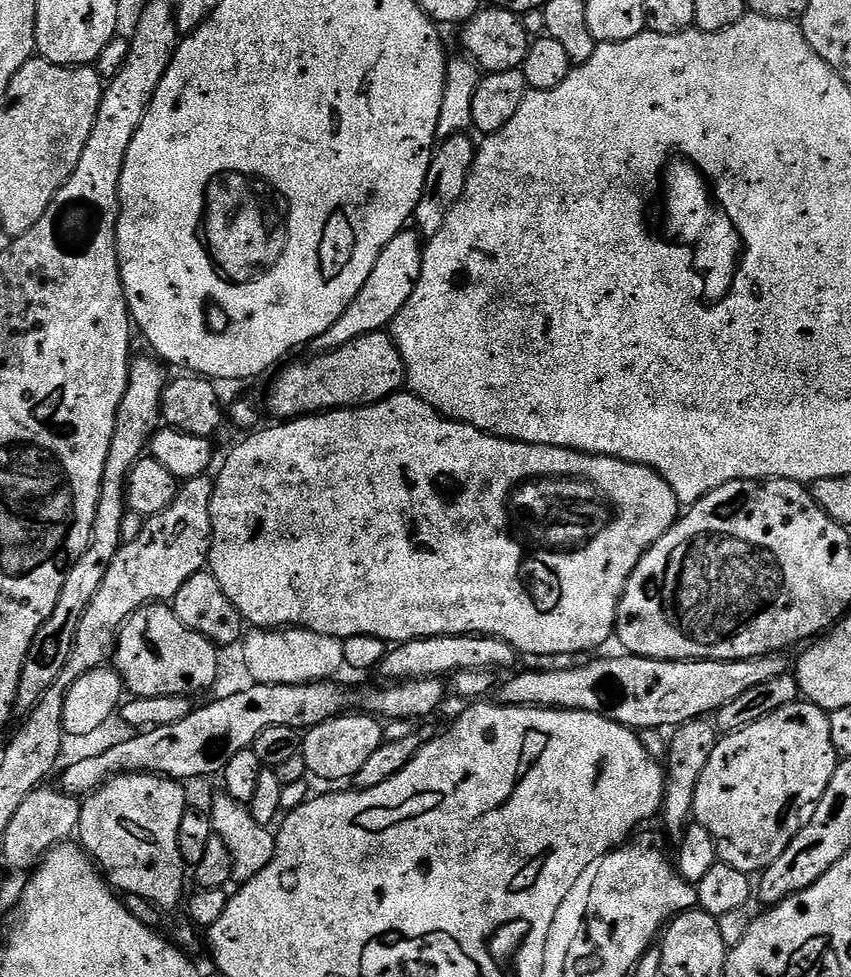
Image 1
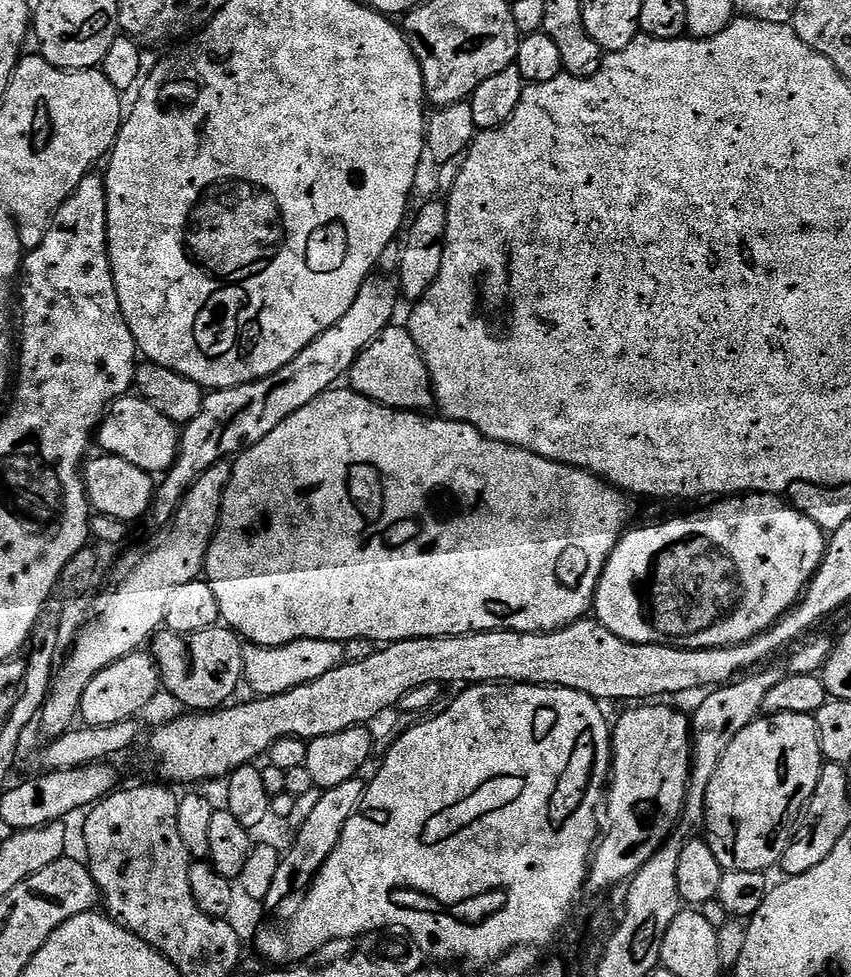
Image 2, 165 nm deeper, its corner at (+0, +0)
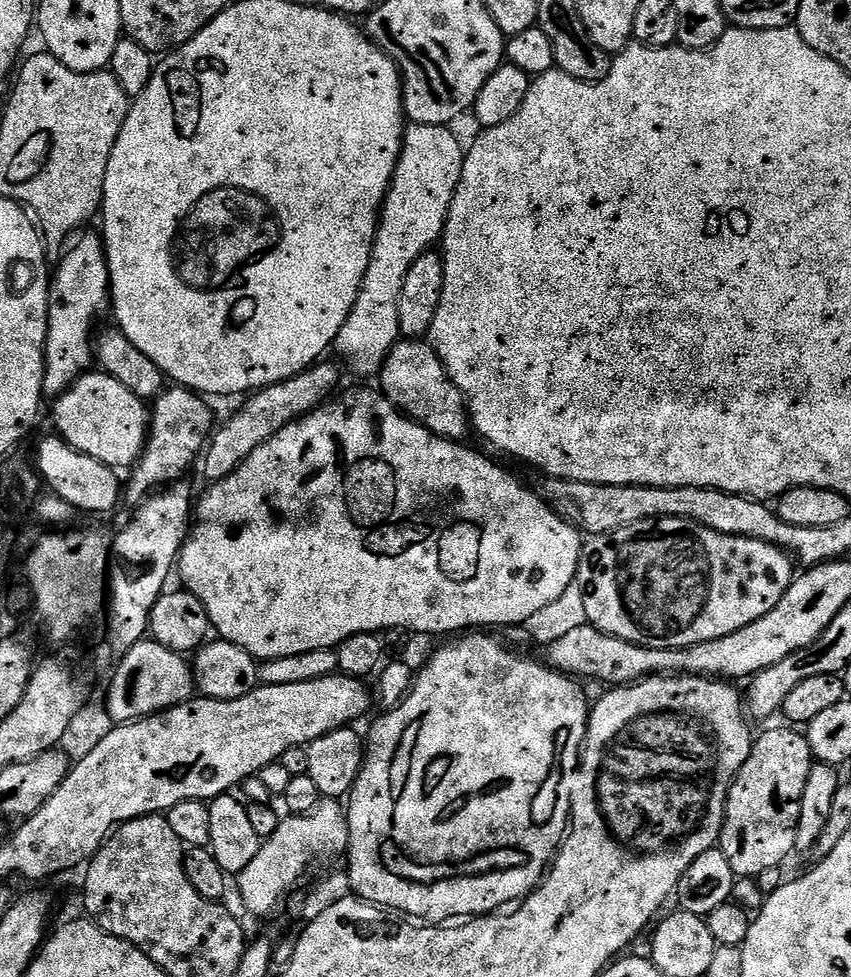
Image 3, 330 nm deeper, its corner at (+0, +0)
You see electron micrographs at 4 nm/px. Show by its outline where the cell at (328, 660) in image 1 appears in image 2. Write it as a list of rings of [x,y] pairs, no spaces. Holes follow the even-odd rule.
[[[306,638],[298,642],[290,642],[286,646],[258,646],[244,644],[242,666],[244,667],[243,683],[253,688],[257,697],[286,694],[303,684],[322,678],[322,674],[330,674],[330,670],[345,663],[344,644],[339,640],[319,640]]]

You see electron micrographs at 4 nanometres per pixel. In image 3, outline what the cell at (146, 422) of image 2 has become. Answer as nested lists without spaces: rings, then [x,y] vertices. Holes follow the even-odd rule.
[[[106,371],[85,372],[55,397],[53,404],[56,405],[52,408],[52,420],[60,439],[106,466],[117,470],[131,469],[148,444],[149,405]]]

